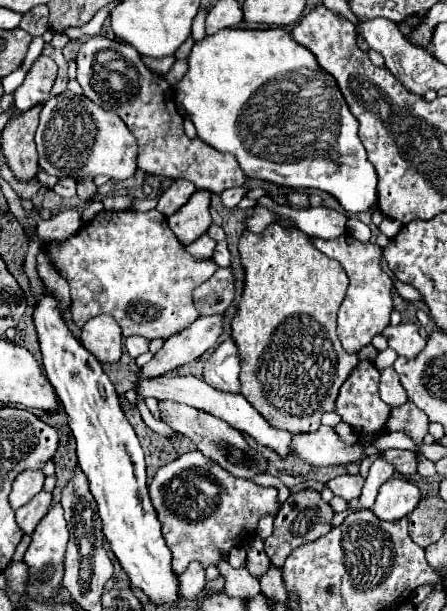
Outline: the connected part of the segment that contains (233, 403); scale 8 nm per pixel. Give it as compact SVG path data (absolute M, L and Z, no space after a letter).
M161 375L161 377L153 377L153 379L143 379L143 381L139 381L137 385L137 391L139 391L139 395L141 395L141 400L137 405L137 409L140 412L140 415L153 429L153 431L157 431L157 433L165 433L167 437L171 435L171 431L167 433L167 429L163 431L163 423L161 421L157 421L147 408L145 404L145 400L147 397L155 397L155 399L173 399L173 401L179 401L179 403L185 403L185 405L193 405L193 407L197 407L197 409L203 409L203 411L209 411L211 415L215 415L215 417L219 417L219 419L223 419L223 421L227 421L227 423L231 423L235 429L239 429L241 433L245 433L245 435L249 435L249 437L253 437L257 443L261 443L261 445L265 445L265 447L271 447L271 449L275 449L279 455L289 455L291 451L289 451L289 441L291 441L291 433L287 433L287 431L277 431L275 427L271 427L253 407L251 407L251 403L243 397L243 395L231 395L231 393L223 393L223 391L217 391L217 389L213 389L213 387L209 387L205 381L201 381L201 379L197 379L197 377L193 377L193 375L189 375L189 377L173 377L173 375Z

